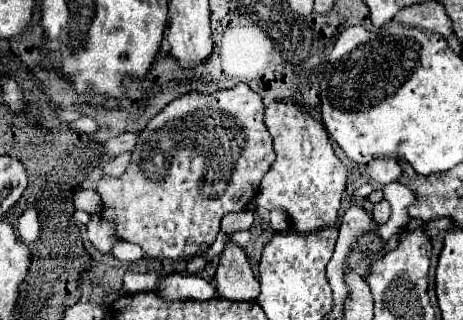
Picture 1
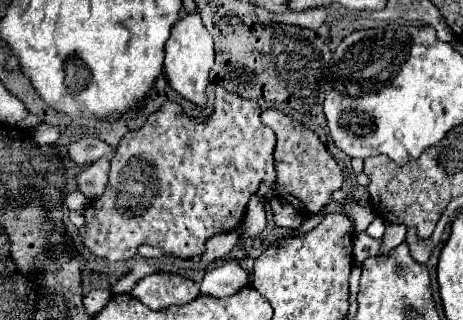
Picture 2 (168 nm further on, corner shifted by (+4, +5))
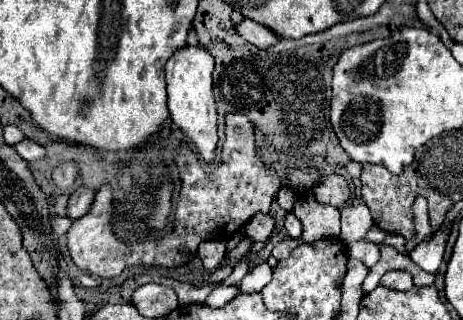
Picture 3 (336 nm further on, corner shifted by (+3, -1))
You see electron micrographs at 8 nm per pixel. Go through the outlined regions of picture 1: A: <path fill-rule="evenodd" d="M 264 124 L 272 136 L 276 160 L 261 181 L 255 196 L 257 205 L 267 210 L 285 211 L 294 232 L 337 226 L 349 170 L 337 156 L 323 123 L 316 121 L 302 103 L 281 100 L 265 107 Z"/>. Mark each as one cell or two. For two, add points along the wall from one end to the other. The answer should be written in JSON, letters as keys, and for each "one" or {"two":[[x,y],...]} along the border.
{"A":"one"}

